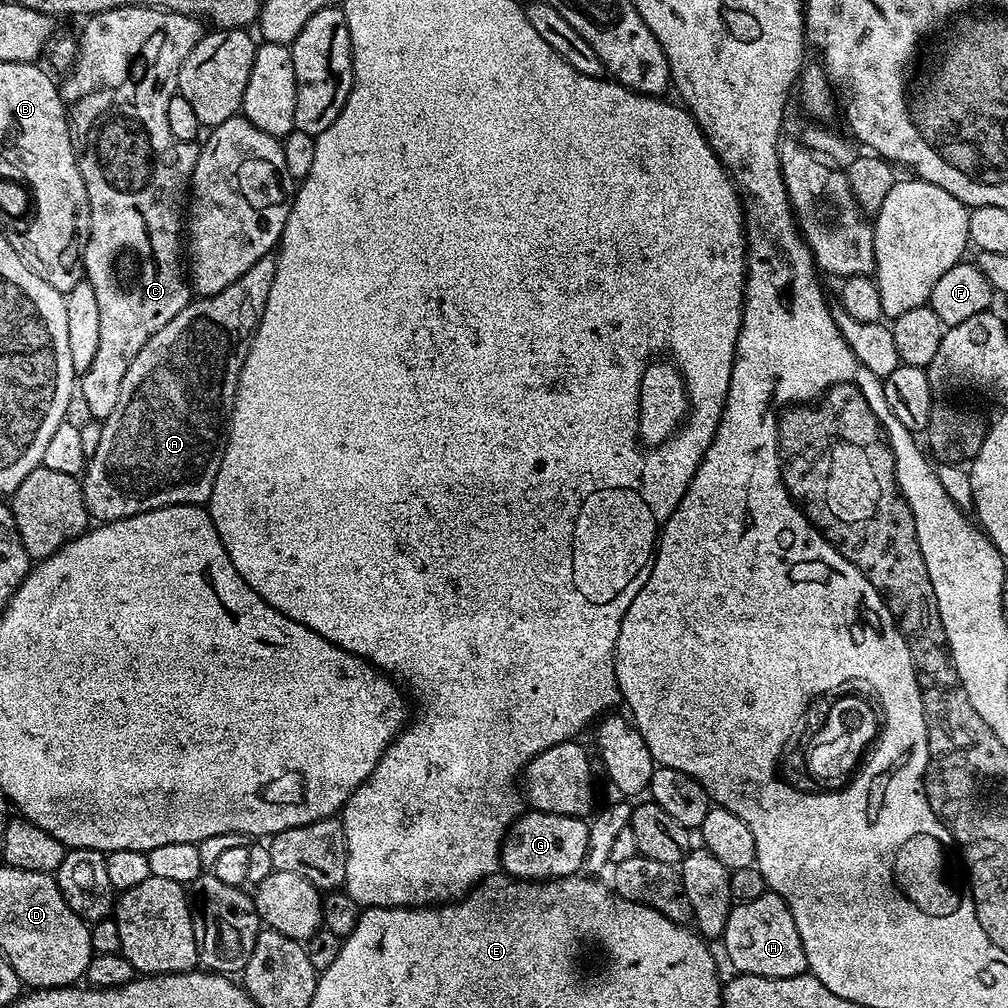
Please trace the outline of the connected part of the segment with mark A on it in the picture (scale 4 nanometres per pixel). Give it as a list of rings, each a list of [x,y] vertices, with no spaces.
[[[275,255],[263,256],[261,260],[254,262],[254,266],[250,266],[250,270],[246,270],[246,274],[242,274],[242,278],[238,278],[233,284],[226,286],[226,290],[189,302],[179,314],[170,318],[170,322],[166,322],[166,326],[162,326],[162,330],[158,330],[158,334],[154,334],[150,338],[150,342],[146,342],[146,346],[142,346],[142,350],[138,350],[134,362],[130,362],[130,366],[126,370],[126,378],[122,378],[118,406],[114,406],[114,414],[110,414],[107,420],[103,421],[101,428],[104,429],[101,430],[100,437],[96,440],[96,449],[93,452],[91,449],[90,459],[86,464],[86,475],[83,477],[82,487],[89,517],[96,519],[97,516],[97,521],[107,522],[109,520],[125,520],[134,514],[142,514],[155,508],[165,508],[175,504],[207,505],[214,490],[214,478],[222,466],[222,454],[226,450],[228,424],[232,420],[232,407],[236,401],[236,387],[240,371],[248,353],[248,345],[252,342],[252,335],[256,333],[256,327],[259,326],[264,313],[266,298],[270,294],[270,286],[274,282],[275,273]]]

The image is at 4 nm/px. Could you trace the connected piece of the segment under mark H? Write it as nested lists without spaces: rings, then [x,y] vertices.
[[[771,890],[754,902],[733,903],[722,937],[730,962],[737,973],[746,976],[769,976],[775,980],[805,975],[808,959],[798,934],[798,926],[783,896]]]

